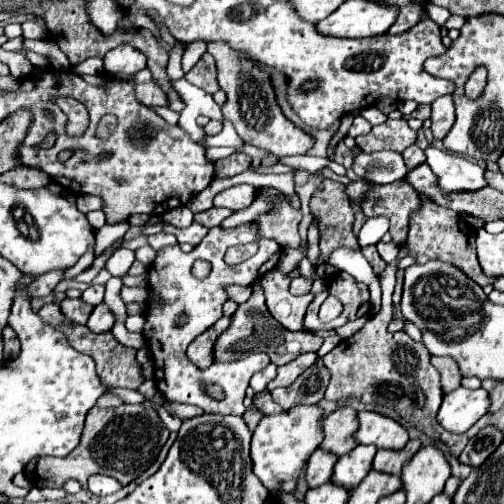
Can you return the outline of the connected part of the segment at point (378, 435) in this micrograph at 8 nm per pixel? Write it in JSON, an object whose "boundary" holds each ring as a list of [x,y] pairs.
{"boundary":[[[359,412],[359,432],[355,438],[361,444],[401,450],[407,444],[409,434],[399,422],[389,416],[383,416],[379,412]]]}

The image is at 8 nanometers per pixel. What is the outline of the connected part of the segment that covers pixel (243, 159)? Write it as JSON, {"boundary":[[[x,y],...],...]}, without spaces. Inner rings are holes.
{"boundary":[[[237,152],[237,154],[231,154],[227,158],[221,158],[215,162],[215,176],[217,178],[231,178],[231,176],[237,176],[241,172],[245,172],[251,164],[251,158]]]}

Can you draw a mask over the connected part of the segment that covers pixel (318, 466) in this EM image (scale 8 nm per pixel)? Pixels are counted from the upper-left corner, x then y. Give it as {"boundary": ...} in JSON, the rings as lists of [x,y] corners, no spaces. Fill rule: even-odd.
{"boundary":[[[317,448],[311,454],[311,460],[307,462],[307,482],[309,482],[309,486],[315,488],[315,486],[331,482],[335,462],[337,462],[337,456],[333,456],[331,452],[327,452],[323,448]]]}

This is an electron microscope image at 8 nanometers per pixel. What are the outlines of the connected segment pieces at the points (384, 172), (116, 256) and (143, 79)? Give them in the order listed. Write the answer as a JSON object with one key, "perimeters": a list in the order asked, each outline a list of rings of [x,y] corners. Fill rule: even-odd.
{"perimeters":[[[[389,150],[371,152],[371,154],[359,152],[353,164],[353,170],[363,180],[369,180],[375,184],[391,184],[391,182],[403,180],[407,174],[403,156]]],[[[118,248],[107,261],[107,270],[113,274],[113,276],[125,276],[129,266],[132,266],[135,261],[134,251]]],[[[143,68],[135,74],[135,90],[139,100],[147,106],[167,106],[167,96],[161,90],[161,86],[153,80],[153,74],[149,68]]]]}

